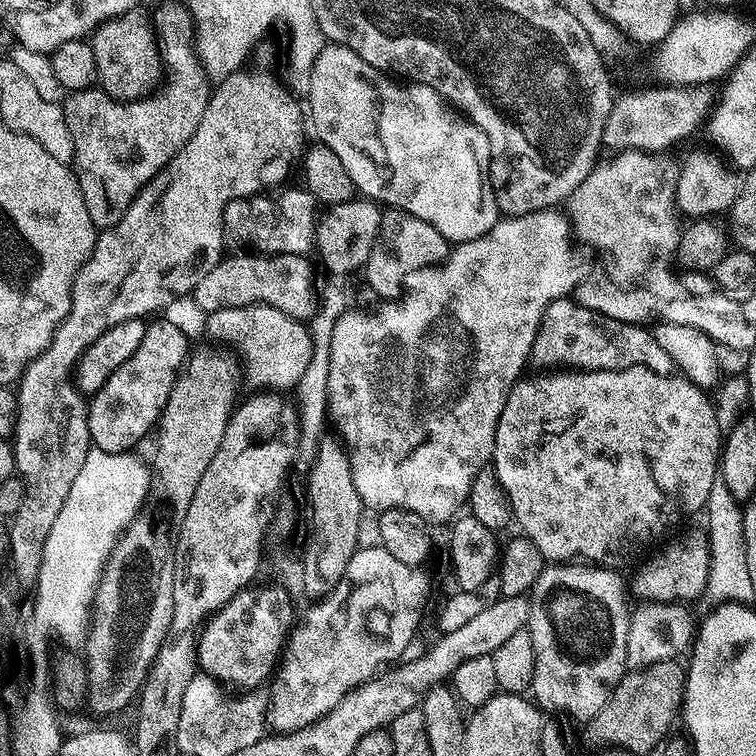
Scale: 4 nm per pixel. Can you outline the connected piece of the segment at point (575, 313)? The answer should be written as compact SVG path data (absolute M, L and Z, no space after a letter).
M561 298L559 300L555 300L554 302L550 302L550 306L546 306L546 310L540 318L540 325L536 330L536 337L532 343L530 364L531 367L534 366L538 368L536 370L556 370L563 366L568 370L583 370L586 372L617 372L618 370L626 370L627 368L633 368L634 366L642 366L643 368L654 370L655 372L671 373L674 368L672 360L667 356L666 351L663 349L661 341L657 339L655 335L652 337L651 334L647 332L648 330L649 329L647 327L638 324L627 324L621 320L615 320L614 318L610 318L601 312L591 312L586 306L582 306L581 304L576 303L575 299Z

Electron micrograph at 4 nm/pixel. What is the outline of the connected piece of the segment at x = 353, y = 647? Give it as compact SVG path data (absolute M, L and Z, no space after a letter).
M379 546L356 549L342 582L329 596L315 601L301 620L299 617L284 646L268 701L268 724L277 733L293 732L321 720L346 693L405 655L428 604L424 571L398 562L394 554Z

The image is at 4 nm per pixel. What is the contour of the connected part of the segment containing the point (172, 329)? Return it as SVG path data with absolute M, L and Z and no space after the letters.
M155 320L145 327L138 350L87 401L88 433L94 447L107 455L131 453L132 447L159 425L170 390L190 355L187 334L172 320Z

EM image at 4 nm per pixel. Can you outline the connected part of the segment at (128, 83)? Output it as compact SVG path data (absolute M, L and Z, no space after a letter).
M143 7L126 10L126 14L118 14L101 24L90 36L94 63L98 66L98 87L115 100L143 100L160 87L166 72L156 27L152 25L151 15L144 11Z

